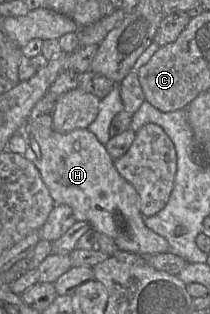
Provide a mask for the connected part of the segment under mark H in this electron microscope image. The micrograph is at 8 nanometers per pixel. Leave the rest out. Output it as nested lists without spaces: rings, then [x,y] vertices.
[[[27,122],[20,127],[19,132],[26,142],[24,158],[29,160],[39,171],[42,181],[49,190],[55,205],[67,205],[74,214],[76,221],[86,221],[90,228],[109,236],[121,251],[135,253],[141,256],[167,253],[169,244],[143,222],[140,211],[140,197],[135,188],[116,170],[114,160],[109,156],[105,146],[88,129],[75,129],[68,133],[58,133],[54,130],[35,130]]]

